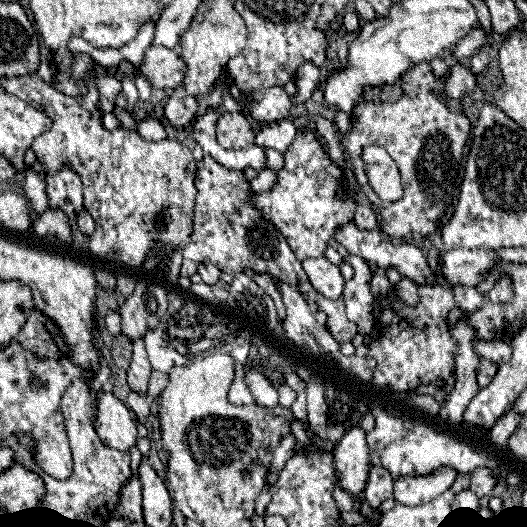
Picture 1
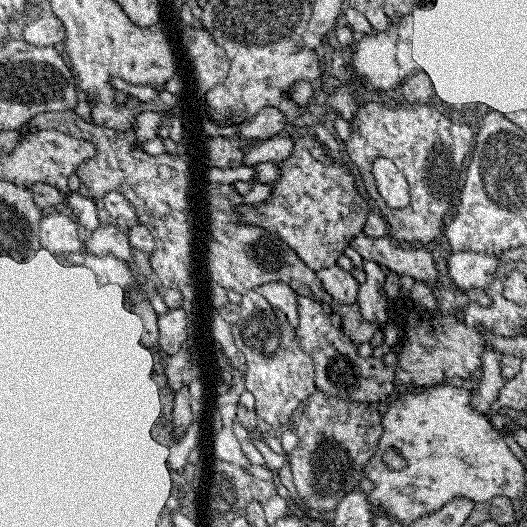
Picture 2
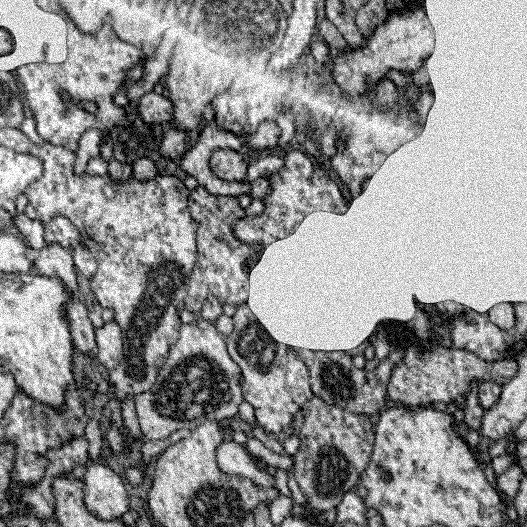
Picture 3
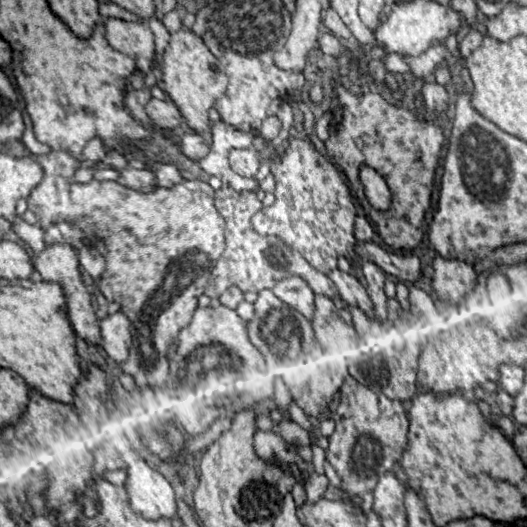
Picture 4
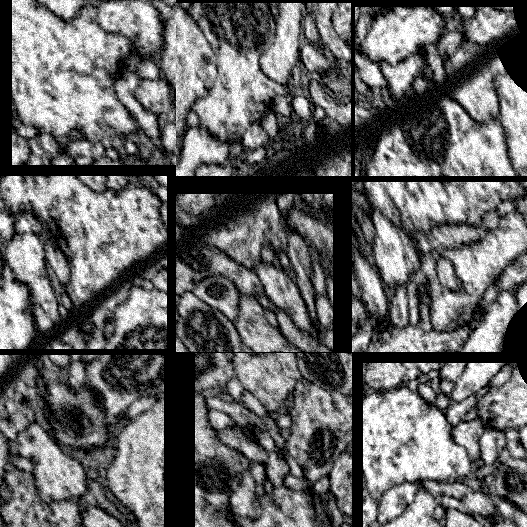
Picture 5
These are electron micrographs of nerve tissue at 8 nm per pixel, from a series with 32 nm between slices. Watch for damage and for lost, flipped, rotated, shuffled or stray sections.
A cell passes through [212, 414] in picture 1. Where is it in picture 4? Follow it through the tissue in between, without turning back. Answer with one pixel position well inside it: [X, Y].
[240, 501]

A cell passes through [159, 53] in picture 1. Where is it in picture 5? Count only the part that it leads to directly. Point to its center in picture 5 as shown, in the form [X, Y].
[156, 96]

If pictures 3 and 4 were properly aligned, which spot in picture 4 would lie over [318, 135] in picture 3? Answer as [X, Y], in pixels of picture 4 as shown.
[314, 123]

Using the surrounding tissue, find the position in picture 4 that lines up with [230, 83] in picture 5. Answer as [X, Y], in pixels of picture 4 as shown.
[242, 83]

